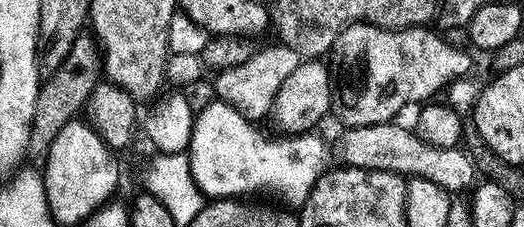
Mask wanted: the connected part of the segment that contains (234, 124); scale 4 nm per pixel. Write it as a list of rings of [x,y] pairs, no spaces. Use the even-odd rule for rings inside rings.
[[[213,101],[207,105],[203,111],[199,110],[196,115],[196,122],[194,124],[194,135],[191,137],[190,150],[188,156],[190,159],[191,175],[195,179],[195,184],[199,190],[206,197],[207,200],[217,201],[220,199],[236,199],[241,200],[243,197],[254,197],[250,195],[275,195],[282,204],[290,209],[301,209],[305,207],[306,202],[310,199],[311,193],[314,192],[315,185],[318,184],[319,179],[322,178],[324,172],[327,170],[328,164],[326,164],[326,150],[328,150],[328,144],[325,140],[319,137],[317,134],[309,133],[303,135],[296,135],[293,137],[279,137],[280,139],[269,139],[266,135],[261,135],[257,131],[255,124],[246,116],[242,115],[234,107],[229,107],[227,103],[221,101]]]

